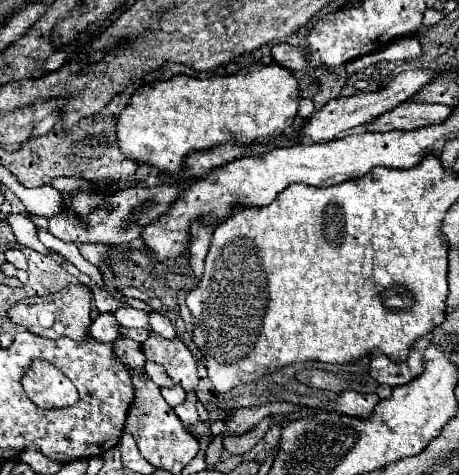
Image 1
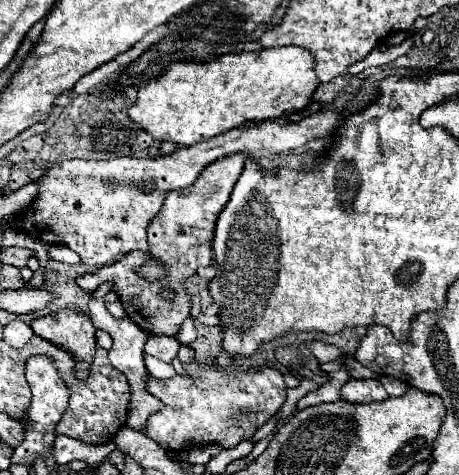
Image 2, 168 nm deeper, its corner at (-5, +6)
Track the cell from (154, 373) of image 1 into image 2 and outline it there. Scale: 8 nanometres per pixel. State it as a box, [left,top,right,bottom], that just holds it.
[146,336,178,362]

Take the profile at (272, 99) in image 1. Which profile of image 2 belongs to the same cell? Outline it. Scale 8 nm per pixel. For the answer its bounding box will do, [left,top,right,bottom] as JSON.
[128,46,320,146]

